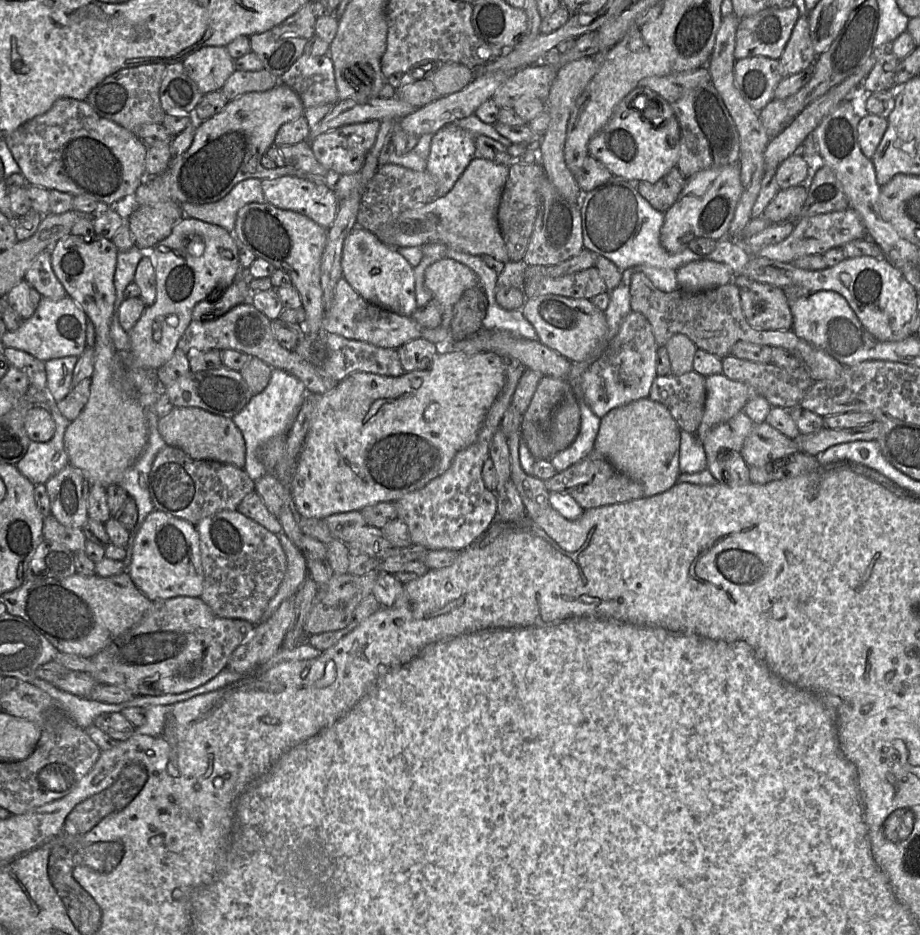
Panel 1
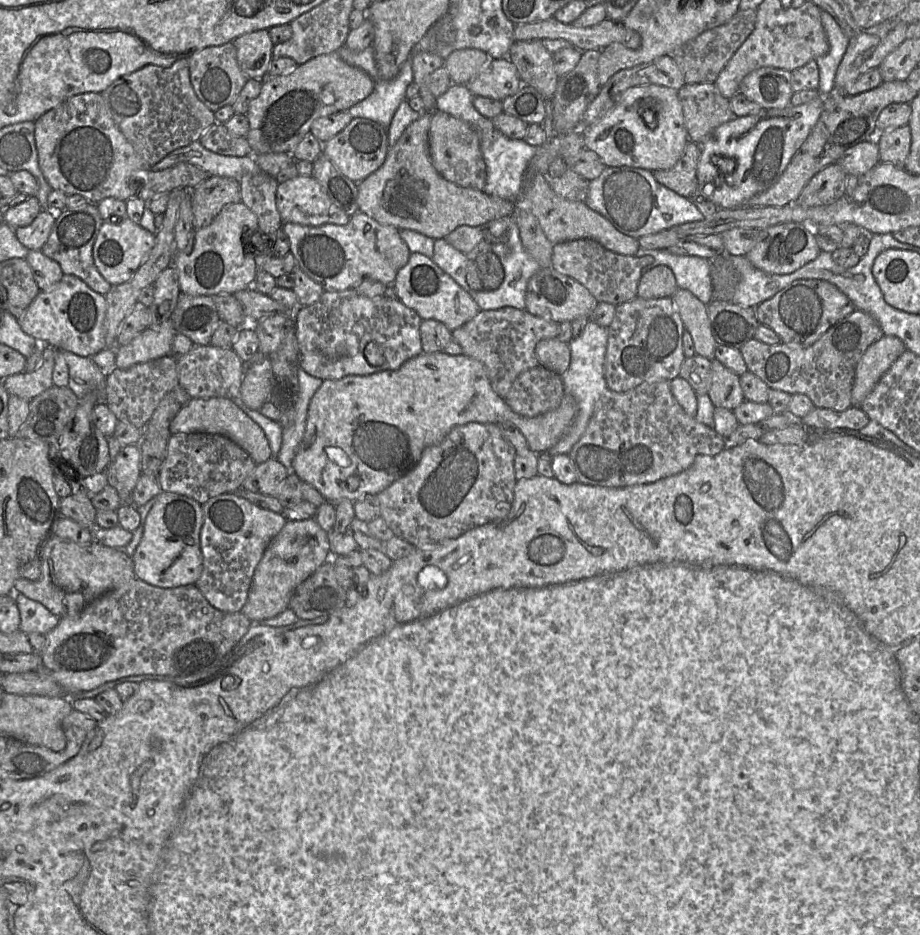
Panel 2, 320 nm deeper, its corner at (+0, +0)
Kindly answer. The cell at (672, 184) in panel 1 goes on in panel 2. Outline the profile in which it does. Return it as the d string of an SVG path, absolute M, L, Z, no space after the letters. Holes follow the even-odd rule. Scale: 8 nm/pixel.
M689 140L678 162L668 170L656 170L653 172L654 177L668 189L691 198L698 192L697 172L700 156L701 146Z

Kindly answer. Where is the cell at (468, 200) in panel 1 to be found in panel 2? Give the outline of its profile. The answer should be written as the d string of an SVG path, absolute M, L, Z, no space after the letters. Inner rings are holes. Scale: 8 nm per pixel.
M361 211L352 215L345 225L324 224L314 227L284 222L281 229L289 238L290 253L295 257L297 266L310 278L321 284L325 291L355 289L365 280L376 280L386 286L392 286L397 273L408 263L412 253L402 239L399 229L381 224Z

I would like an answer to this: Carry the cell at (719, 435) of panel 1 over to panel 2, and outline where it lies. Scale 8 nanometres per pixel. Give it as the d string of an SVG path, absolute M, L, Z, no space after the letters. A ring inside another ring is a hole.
M711 360L711 384L708 395L714 407L734 410L744 400L740 376L725 367L718 360Z

